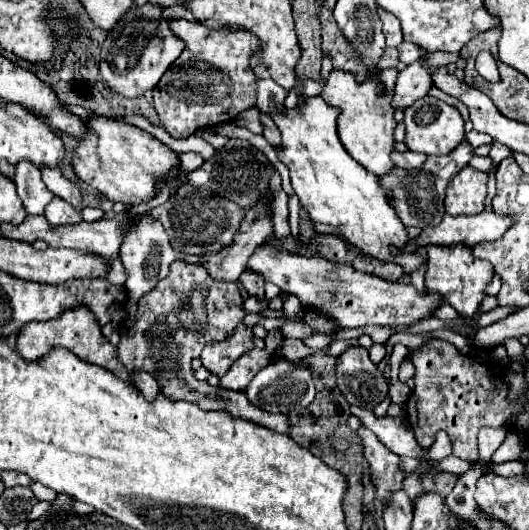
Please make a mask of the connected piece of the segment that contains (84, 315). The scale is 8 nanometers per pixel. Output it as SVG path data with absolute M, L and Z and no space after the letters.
M77 306L71 310L65 310L61 316L57 316L55 320L47 320L41 324L25 324L25 328L21 328L21 334L17 338L17 352L25 358L25 360L37 360L41 358L45 352L49 352L53 346L61 346L71 350L73 354L77 354L81 360L103 366L107 370L113 370L115 376L119 376L125 382L129 380L129 372L125 370L125 366L121 364L121 360L117 358L117 350L115 346L111 346L103 334L101 334L101 326L97 324L97 318L93 316L93 312L89 312L89 308L85 306Z

